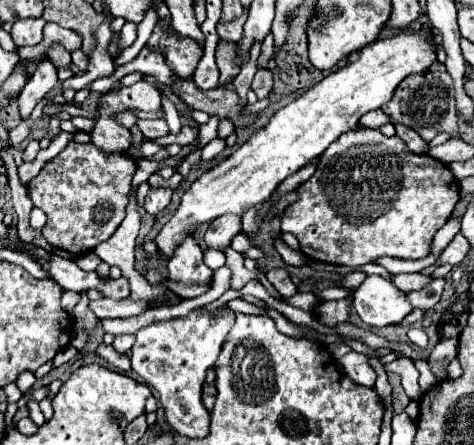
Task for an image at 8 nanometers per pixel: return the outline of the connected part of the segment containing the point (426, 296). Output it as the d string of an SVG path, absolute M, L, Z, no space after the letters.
M437 277L437 279L431 279L431 283L427 283L423 289L407 291L405 297L413 305L413 309L421 309L427 313L429 309L433 309L439 303L443 287L445 287L445 279Z

